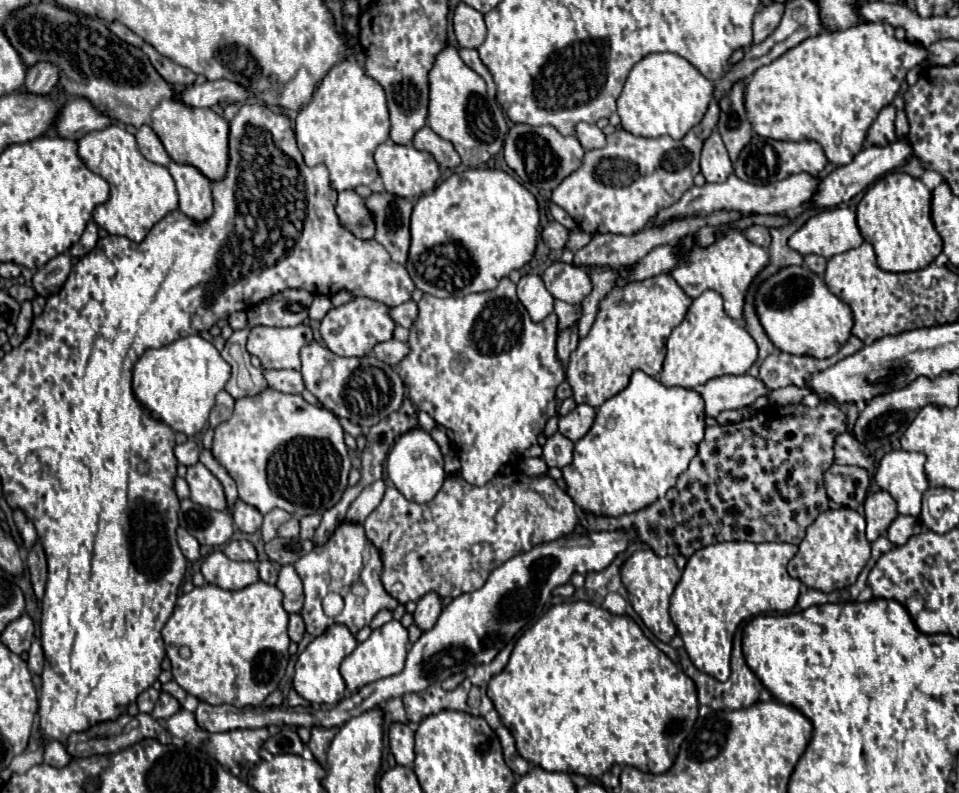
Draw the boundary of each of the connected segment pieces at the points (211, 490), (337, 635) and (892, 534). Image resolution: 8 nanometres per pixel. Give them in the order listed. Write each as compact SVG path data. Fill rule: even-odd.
M202 462L188 466L186 482L190 486L190 498L196 504L208 506L208 508L220 510L220 512L226 510L226 496L224 496L222 484Z
M334 624L326 634L314 638L298 656L294 666L294 690L310 704L338 704L344 698L346 684L338 672L340 662L356 648L356 638L342 624Z
M898 516L888 528L888 540L896 546L904 546L914 534L922 532L922 524L914 516Z

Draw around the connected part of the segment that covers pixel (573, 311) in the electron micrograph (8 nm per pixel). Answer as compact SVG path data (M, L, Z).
M554 300L554 314L558 316L558 332L574 328L582 318L582 306Z

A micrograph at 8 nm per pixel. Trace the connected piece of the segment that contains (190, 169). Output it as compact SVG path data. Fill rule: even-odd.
M170 162L168 166L174 182L176 182L176 190L178 190L178 198L180 198L180 212L184 212L190 220L194 222L204 222L214 214L214 198L212 198L212 184L208 178L204 178L194 166L186 166L186 164L176 164Z

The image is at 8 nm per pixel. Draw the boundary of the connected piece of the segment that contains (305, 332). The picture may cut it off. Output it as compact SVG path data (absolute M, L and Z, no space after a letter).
M300 324L294 328L256 326L248 336L248 352L258 356L262 370L300 370L300 348L314 340L312 328Z

